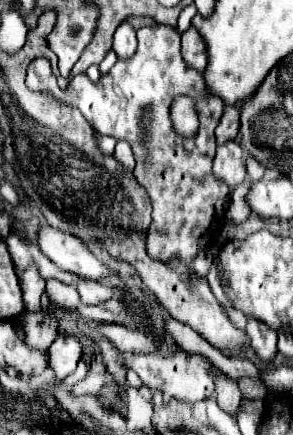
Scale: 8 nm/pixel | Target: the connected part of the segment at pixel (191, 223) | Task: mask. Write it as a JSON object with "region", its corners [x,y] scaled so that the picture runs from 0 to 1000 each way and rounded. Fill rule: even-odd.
{"region":[[[485,62],[471,71],[471,117],[451,136],[396,140],[369,172],[328,191],[294,168],[239,182],[225,205],[205,205],[171,159],[171,140],[116,136],[89,159],[89,195],[109,209],[171,209],[212,237],[239,237],[314,283],[341,310],[382,310],[437,324],[457,361],[457,407],[498,434],[519,462],[519,517],[498,540],[505,586],[526,595],[635,595],[655,605],[683,577],[683,545],[751,531],[765,513],[765,467],[785,430],[724,398],[737,347],[730,297],[758,269],[765,232],[703,214],[696,172],[648,159],[614,122],[614,76],[587,62]],[[601,218],[642,218],[669,232],[683,274],[676,306],[648,320],[601,310],[580,274],[580,241]]]}

